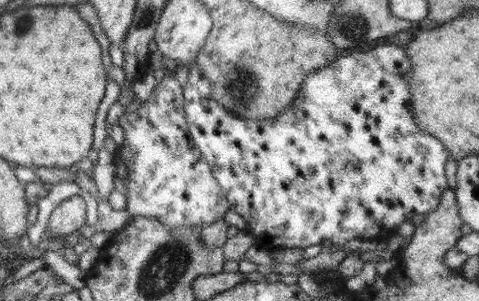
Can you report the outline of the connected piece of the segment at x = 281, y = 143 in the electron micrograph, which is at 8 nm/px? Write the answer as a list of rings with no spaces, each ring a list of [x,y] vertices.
[[[385,43],[370,50],[366,49],[365,52],[352,52],[346,56],[337,56],[334,64],[307,72],[296,102],[272,120],[242,120],[242,118],[238,118],[230,112],[224,112],[224,108],[212,98],[211,82],[207,79],[207,76],[203,75],[195,60],[186,65],[188,66],[188,76],[186,76],[183,92],[184,109],[190,136],[210,169],[212,169],[214,178],[222,187],[229,209],[234,210],[244,218],[246,221],[245,231],[252,234],[257,246],[264,250],[271,251],[278,247],[283,249],[305,249],[307,246],[314,246],[314,244],[323,242],[343,246],[352,239],[394,236],[396,228],[404,222],[410,221],[414,214],[425,215],[432,212],[438,206],[442,193],[449,188],[448,183],[446,183],[445,169],[452,155],[435,136],[422,133],[422,129],[418,129],[418,125],[416,125],[409,86],[412,65],[404,47],[400,45]]]

